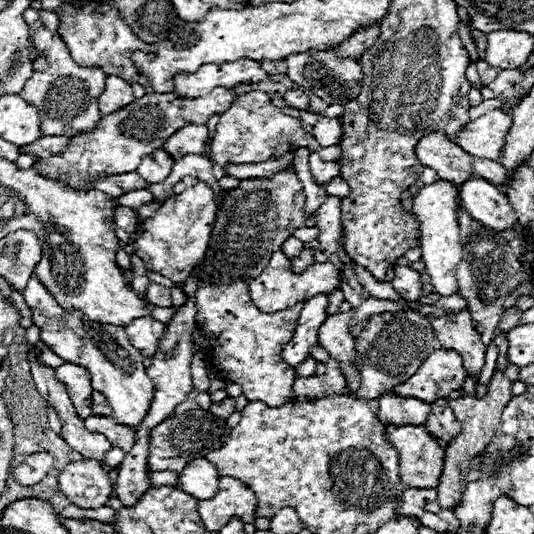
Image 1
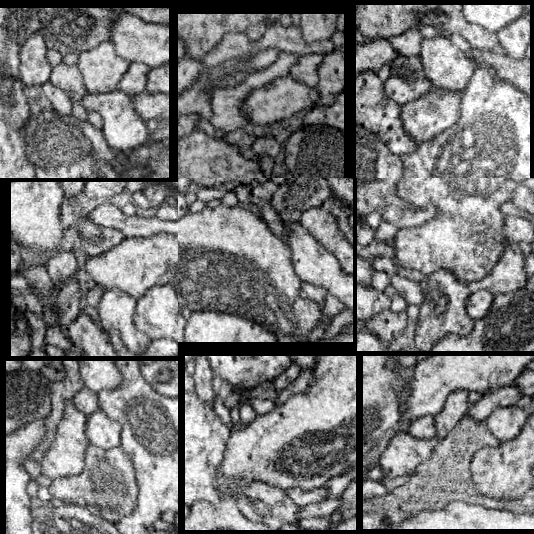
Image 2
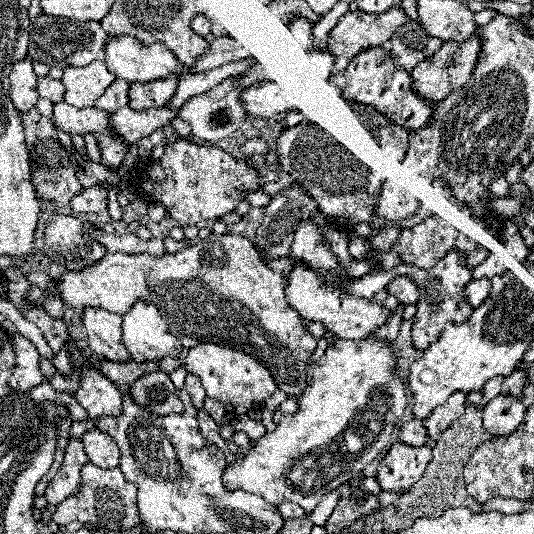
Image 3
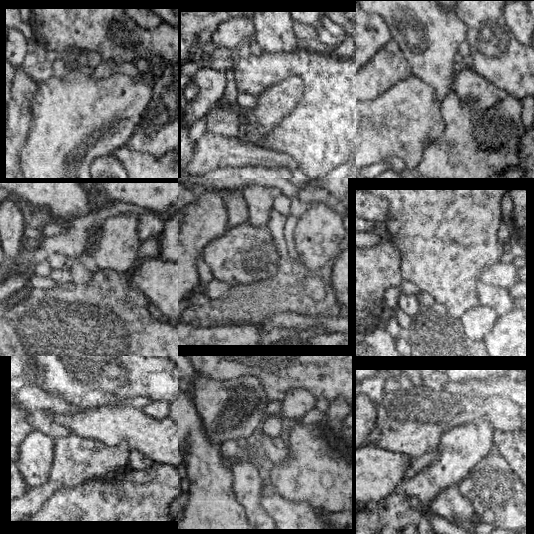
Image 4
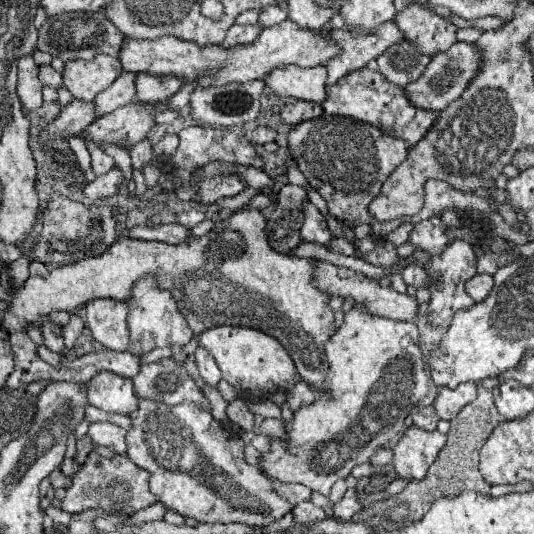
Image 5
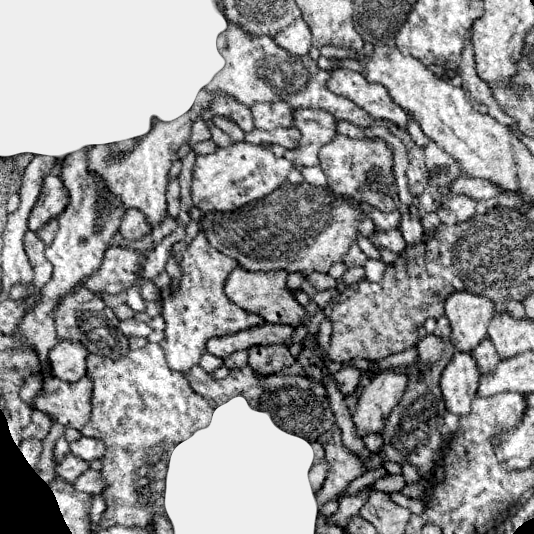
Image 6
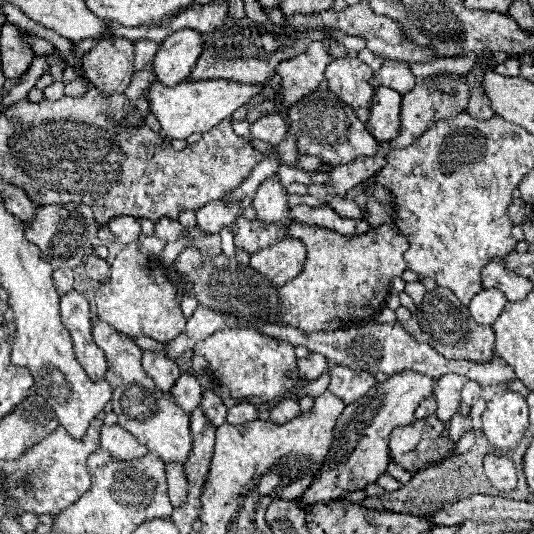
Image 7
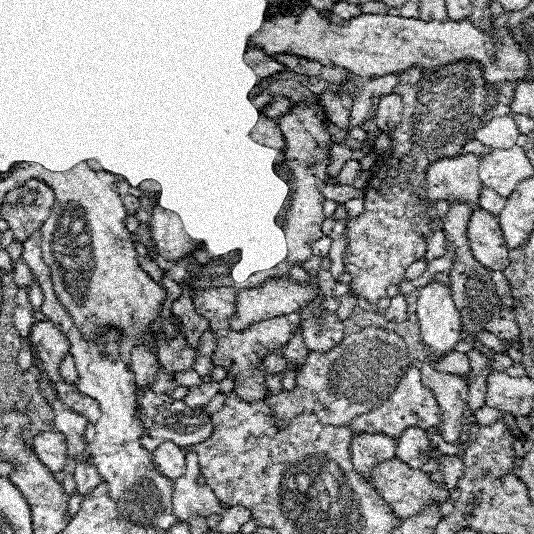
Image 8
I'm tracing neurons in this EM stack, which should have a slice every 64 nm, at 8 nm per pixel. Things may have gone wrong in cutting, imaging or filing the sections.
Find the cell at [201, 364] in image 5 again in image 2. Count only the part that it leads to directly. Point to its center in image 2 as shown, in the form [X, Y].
[203, 376]

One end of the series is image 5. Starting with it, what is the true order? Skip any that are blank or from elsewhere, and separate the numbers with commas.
5, 3, 2, 8, 6, 1, 7, 4

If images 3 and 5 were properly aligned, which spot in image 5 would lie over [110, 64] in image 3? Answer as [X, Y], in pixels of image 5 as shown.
[117, 56]

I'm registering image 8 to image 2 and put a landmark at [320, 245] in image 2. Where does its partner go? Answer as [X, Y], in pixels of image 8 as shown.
[261, 324]

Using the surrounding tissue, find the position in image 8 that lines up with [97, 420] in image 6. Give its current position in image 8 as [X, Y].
[223, 491]

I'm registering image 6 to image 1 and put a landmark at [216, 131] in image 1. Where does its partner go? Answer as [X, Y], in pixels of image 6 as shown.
[334, 138]

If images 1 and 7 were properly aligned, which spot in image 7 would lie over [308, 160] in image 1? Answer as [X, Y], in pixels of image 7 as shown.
[155, 242]

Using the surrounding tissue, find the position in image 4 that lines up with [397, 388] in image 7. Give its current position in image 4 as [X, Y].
[210, 199]

